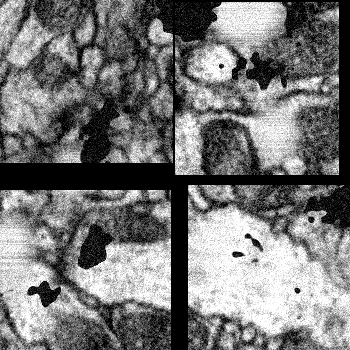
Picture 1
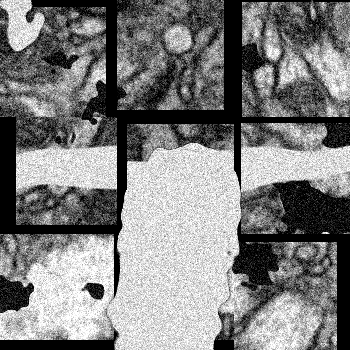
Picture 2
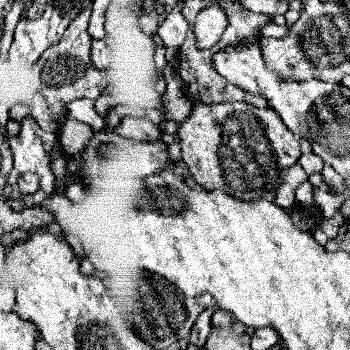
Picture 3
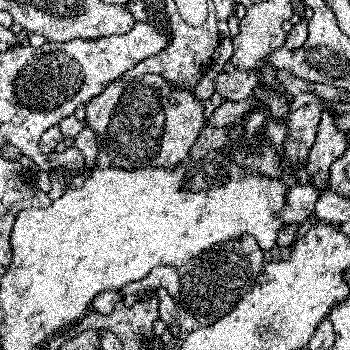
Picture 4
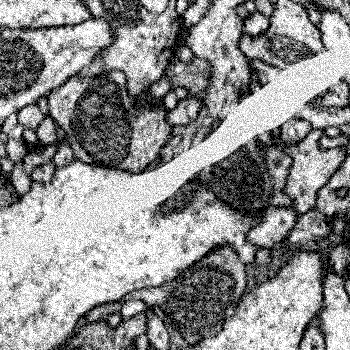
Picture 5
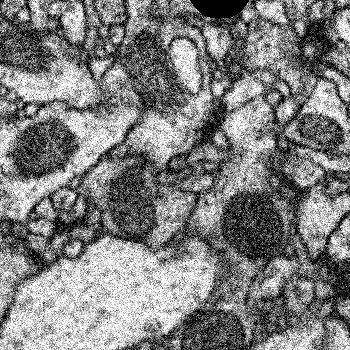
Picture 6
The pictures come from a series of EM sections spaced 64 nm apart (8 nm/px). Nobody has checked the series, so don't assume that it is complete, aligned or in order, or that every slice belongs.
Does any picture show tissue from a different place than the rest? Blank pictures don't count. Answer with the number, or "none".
none

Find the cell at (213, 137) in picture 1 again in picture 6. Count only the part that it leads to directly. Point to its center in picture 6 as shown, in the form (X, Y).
(134, 207)

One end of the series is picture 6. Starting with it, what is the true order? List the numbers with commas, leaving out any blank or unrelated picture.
6, 5, 4, 3, 2, 1

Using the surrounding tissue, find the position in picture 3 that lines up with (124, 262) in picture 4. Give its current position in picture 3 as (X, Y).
(244, 296)

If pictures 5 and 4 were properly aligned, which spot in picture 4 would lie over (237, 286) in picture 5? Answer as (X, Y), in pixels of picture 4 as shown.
(253, 267)

